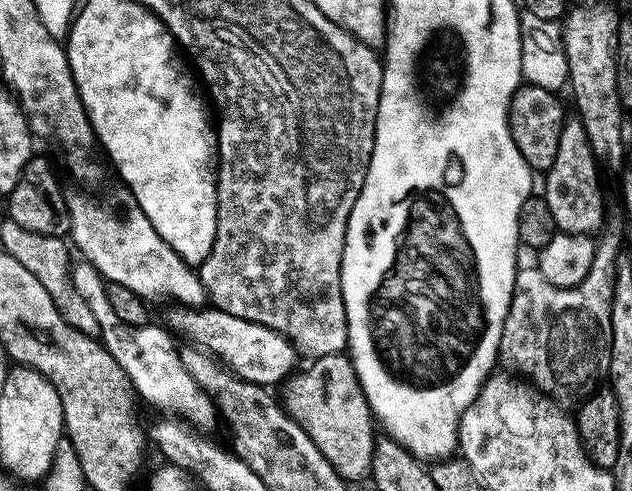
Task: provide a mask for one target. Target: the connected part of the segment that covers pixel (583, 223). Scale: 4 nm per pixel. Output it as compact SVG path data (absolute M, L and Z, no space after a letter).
M576 118L565 119L562 142L558 142L558 158L554 158L554 166L550 166L544 176L546 190L543 194L550 206L550 214L554 214L557 229L565 236L592 236L605 227L604 196L600 193L595 162L584 125Z

